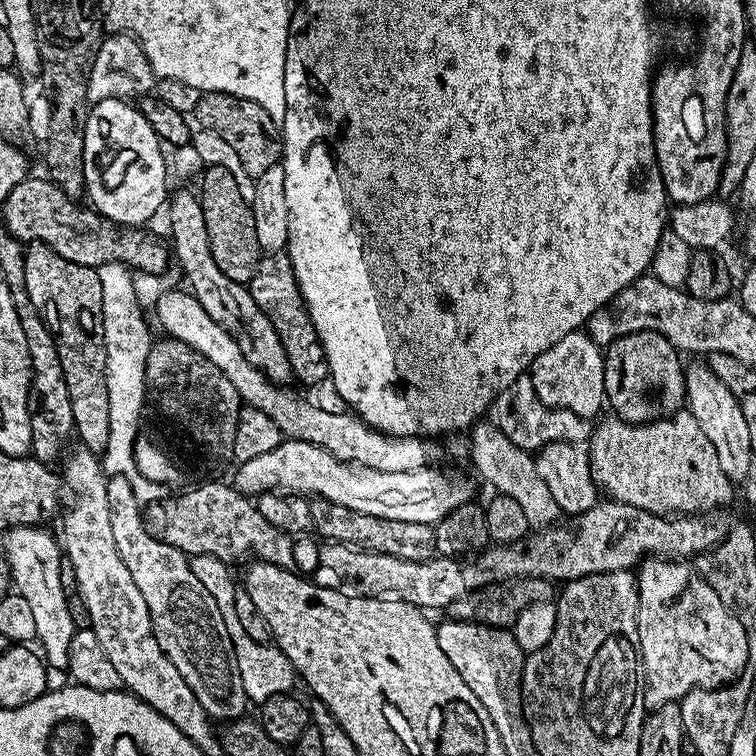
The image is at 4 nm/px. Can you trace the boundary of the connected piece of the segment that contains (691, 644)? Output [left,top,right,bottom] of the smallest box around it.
[635,558,749,709]

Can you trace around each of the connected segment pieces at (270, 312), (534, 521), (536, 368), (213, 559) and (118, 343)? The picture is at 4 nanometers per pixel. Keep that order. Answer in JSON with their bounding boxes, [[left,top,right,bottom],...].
[[246,254,329,386],[470,422,562,530],[530,330,605,418],[191,556,298,702],[96,261,154,470]]

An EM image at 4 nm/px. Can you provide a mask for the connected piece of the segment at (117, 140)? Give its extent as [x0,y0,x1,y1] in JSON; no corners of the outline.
[84,100,170,226]

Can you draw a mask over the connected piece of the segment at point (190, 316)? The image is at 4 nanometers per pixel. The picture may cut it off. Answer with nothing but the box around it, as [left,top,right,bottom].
[156,290,440,472]

